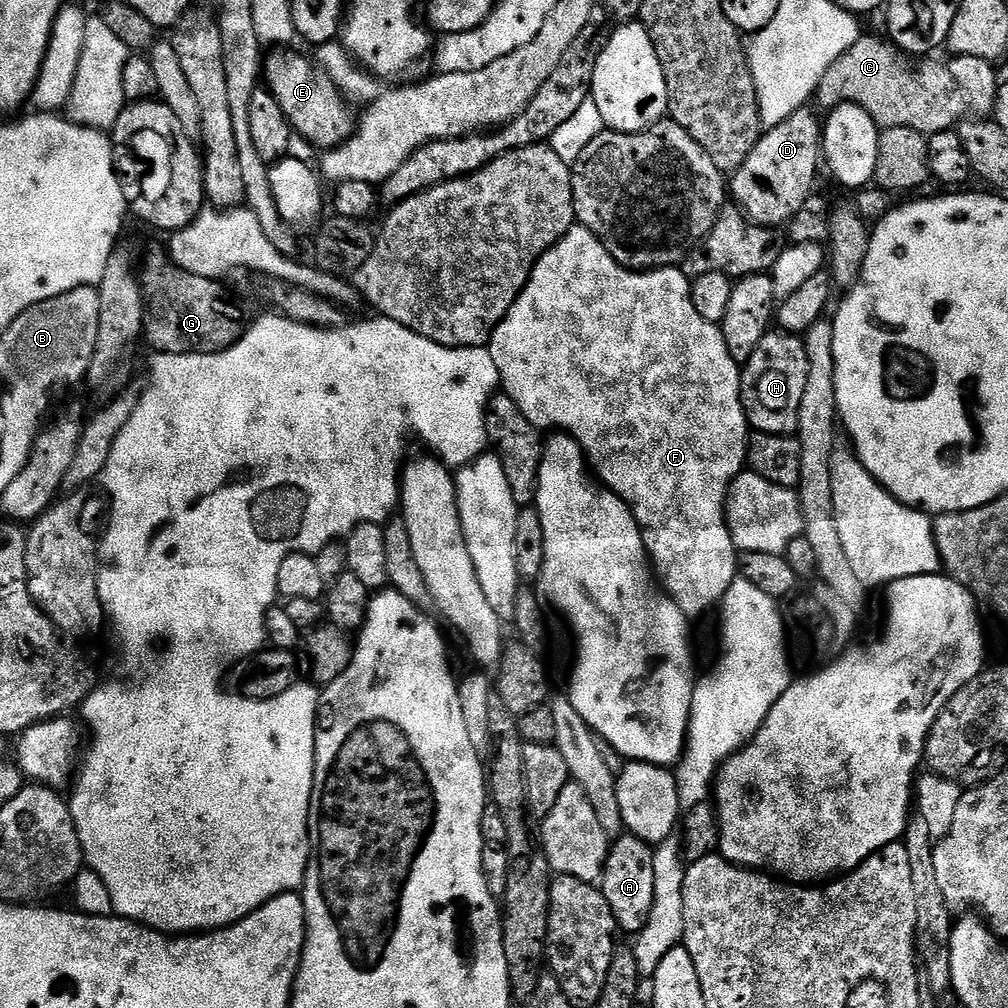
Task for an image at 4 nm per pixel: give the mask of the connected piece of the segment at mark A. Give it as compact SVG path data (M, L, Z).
M631 834L619 835L609 845L604 872L600 879L600 889L606 898L608 909L612 912L617 927L630 936L637 935L648 921L653 909L654 866L651 845L642 842Z

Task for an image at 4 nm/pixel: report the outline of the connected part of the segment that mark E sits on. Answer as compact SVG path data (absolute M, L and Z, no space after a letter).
M272 56L269 60L267 57L262 76L264 80L268 79L267 91L275 98L289 129L295 135L297 132L306 143L313 144L319 150L336 148L354 131L353 109L328 76L314 66L309 57L308 60L304 56Z

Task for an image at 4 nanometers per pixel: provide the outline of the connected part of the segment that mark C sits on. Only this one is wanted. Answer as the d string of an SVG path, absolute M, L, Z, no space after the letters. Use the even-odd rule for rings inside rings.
M863 35L832 63L816 87L815 103L820 103L824 110L840 104L854 104L861 113L869 115L880 130L909 128L929 137L935 132L955 129L965 117L967 104L957 91L947 65L929 59L921 61L919 68L912 70L895 58L895 51L887 41L881 40ZM944 92L948 92L948 100Z

